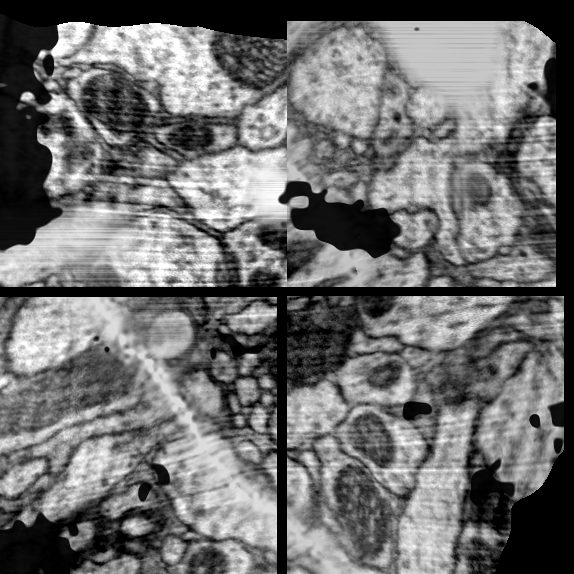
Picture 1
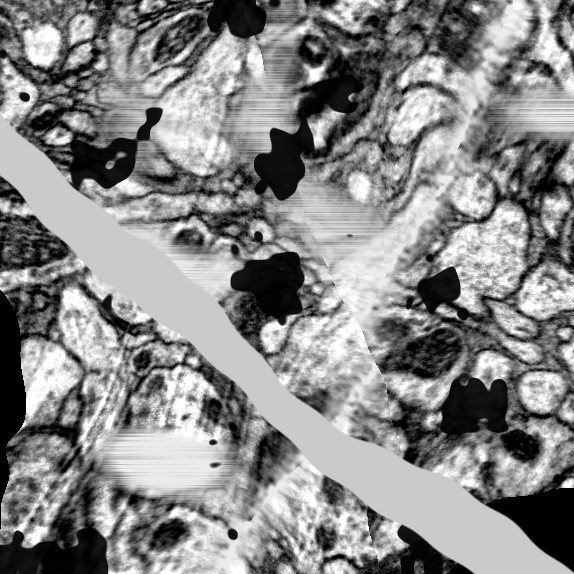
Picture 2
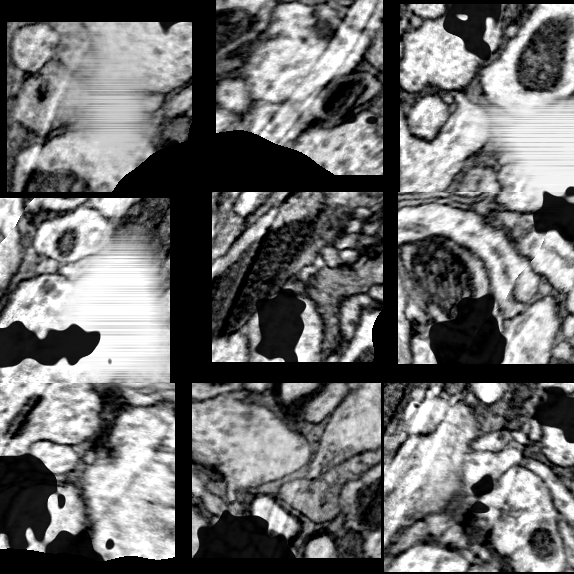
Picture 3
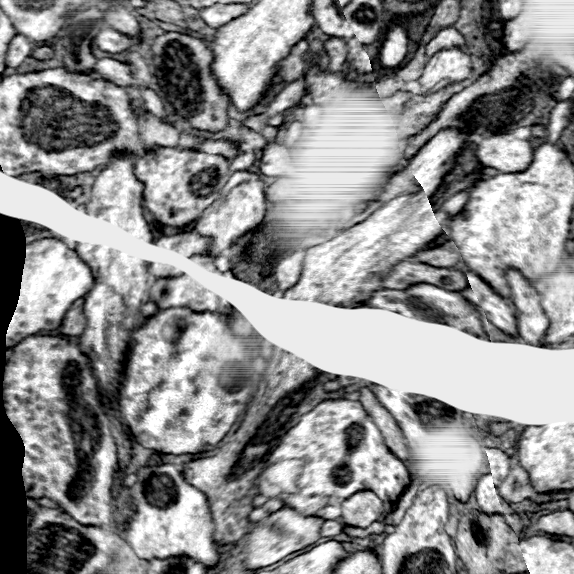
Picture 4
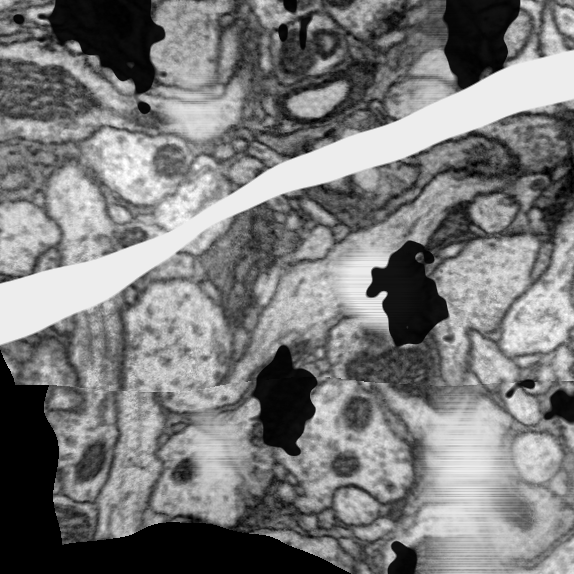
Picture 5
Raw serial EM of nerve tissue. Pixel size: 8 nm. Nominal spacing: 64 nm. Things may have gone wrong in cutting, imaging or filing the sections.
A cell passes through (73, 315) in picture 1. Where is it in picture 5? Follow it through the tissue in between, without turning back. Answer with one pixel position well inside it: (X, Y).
(469, 292)

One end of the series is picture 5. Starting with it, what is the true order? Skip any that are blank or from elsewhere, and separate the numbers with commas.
5, 2, 4, 3, 1

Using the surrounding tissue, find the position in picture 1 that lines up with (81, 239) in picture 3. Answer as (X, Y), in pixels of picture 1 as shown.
(371, 373)

